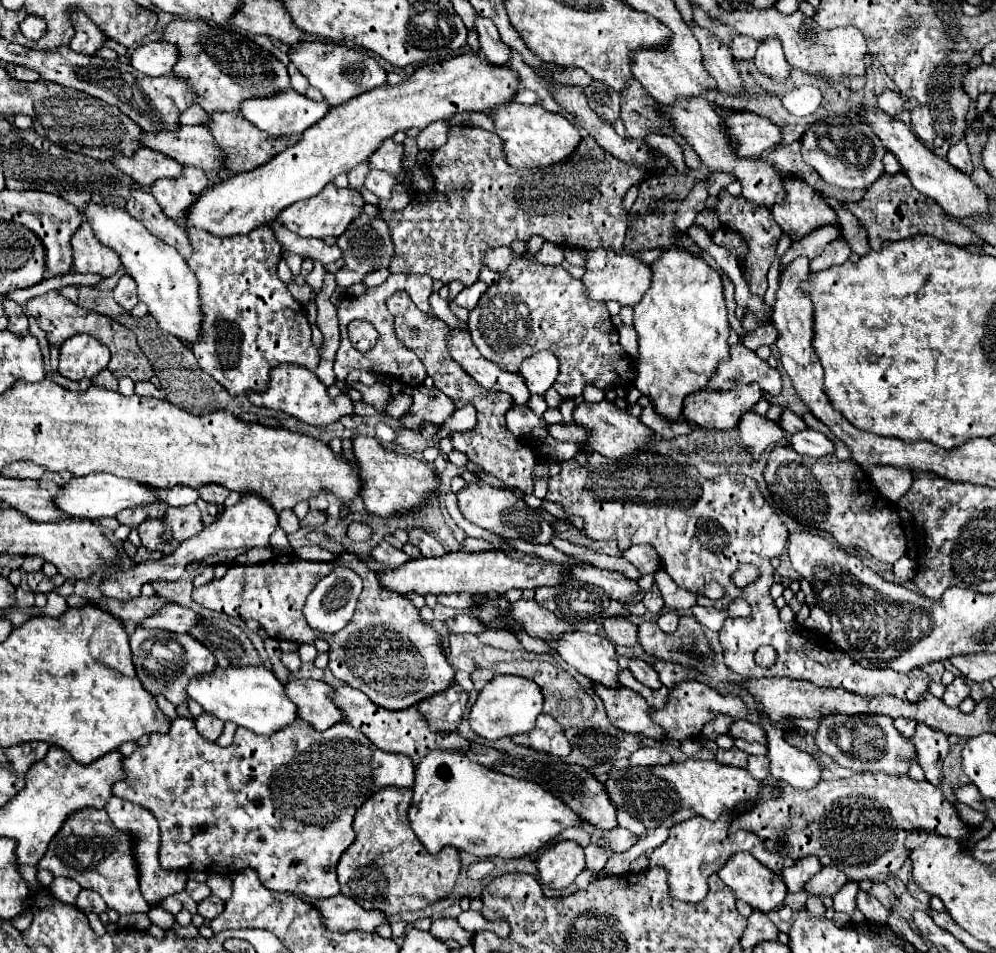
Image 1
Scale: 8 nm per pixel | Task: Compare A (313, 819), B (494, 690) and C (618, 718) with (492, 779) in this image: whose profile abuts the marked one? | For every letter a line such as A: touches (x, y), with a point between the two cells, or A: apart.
A: touches (414, 776)
B: apart
C: apart

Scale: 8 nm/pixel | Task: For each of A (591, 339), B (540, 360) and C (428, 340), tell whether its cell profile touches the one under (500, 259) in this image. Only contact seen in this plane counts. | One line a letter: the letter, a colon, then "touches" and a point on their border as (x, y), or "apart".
A: touches (509, 267)
B: apart
C: apart

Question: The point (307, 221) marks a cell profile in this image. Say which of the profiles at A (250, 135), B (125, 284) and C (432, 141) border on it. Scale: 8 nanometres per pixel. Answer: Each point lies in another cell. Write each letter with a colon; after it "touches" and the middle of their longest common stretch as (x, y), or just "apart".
A: apart
B: apart
C: apart

